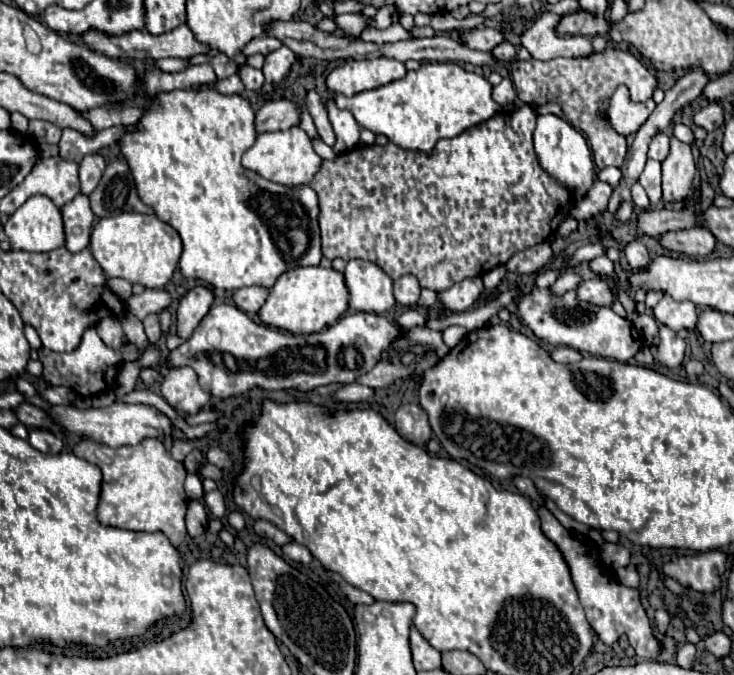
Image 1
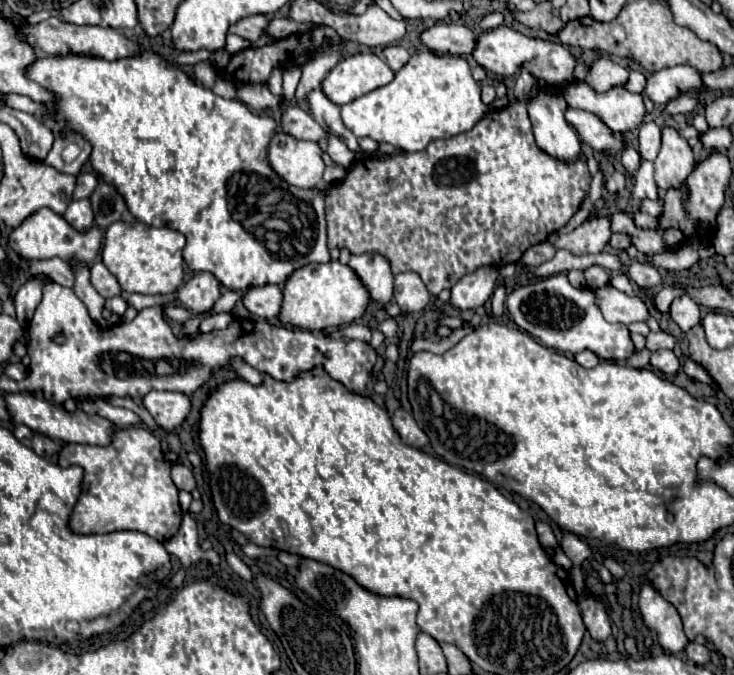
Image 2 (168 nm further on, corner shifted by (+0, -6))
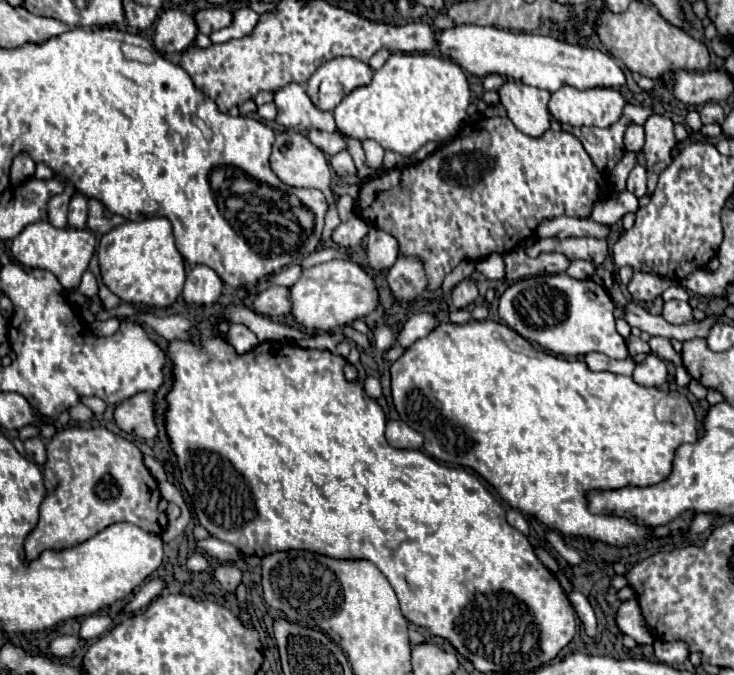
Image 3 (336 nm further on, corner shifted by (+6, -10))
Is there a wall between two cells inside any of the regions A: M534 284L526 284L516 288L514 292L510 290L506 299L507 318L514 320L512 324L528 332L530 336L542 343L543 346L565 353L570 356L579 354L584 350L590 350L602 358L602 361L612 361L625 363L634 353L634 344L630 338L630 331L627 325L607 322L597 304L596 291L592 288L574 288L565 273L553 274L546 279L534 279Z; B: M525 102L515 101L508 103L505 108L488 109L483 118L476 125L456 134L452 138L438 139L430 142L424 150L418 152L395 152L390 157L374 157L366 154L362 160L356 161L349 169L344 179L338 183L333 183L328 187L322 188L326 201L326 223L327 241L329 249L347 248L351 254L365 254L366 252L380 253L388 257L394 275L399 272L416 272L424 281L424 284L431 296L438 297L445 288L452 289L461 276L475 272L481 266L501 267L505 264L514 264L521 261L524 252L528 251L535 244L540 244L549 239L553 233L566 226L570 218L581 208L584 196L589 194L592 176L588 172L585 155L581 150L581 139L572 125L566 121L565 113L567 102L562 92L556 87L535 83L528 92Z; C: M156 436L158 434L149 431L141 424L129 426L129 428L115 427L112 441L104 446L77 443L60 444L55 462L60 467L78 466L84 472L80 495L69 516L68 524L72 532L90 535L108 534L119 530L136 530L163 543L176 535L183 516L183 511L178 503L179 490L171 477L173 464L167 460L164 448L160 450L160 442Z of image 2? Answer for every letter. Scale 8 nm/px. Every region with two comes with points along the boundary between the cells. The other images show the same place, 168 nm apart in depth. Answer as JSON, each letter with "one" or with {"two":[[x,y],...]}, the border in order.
{"A":"one","B":{"two":[[525,102],[524,107],[533,138],[541,149],[566,160],[584,159]]},"C":"one"}

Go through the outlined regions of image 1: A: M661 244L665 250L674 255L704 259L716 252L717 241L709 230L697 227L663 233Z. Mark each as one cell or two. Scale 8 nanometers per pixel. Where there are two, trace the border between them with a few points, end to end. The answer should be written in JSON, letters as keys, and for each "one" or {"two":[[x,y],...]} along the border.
{"A":"one"}

